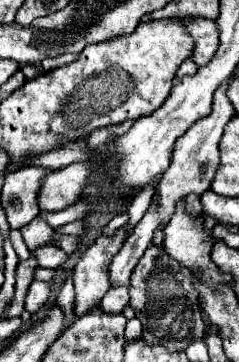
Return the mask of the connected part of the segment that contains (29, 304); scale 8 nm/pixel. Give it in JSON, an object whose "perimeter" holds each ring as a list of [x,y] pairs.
{"perimeter":[[[33,281],[27,293],[27,301],[25,301],[25,309],[29,313],[37,313],[49,299],[51,295],[51,283],[45,281]]]}

